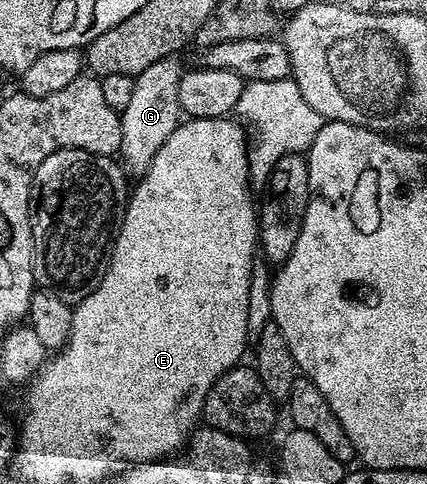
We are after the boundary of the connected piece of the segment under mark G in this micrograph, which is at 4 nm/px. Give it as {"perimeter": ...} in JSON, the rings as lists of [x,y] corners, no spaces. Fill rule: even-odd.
{"perimeter":[[[175,56],[163,57],[150,63],[150,67],[146,67],[146,71],[136,74],[130,103],[120,114],[122,143],[118,157],[122,162],[125,174],[131,175],[133,178],[143,177],[150,167],[158,147],[162,147],[162,143],[166,143],[166,139],[170,139],[170,135],[174,135],[174,131],[182,120],[178,103],[178,83],[182,66],[176,60]]]}

